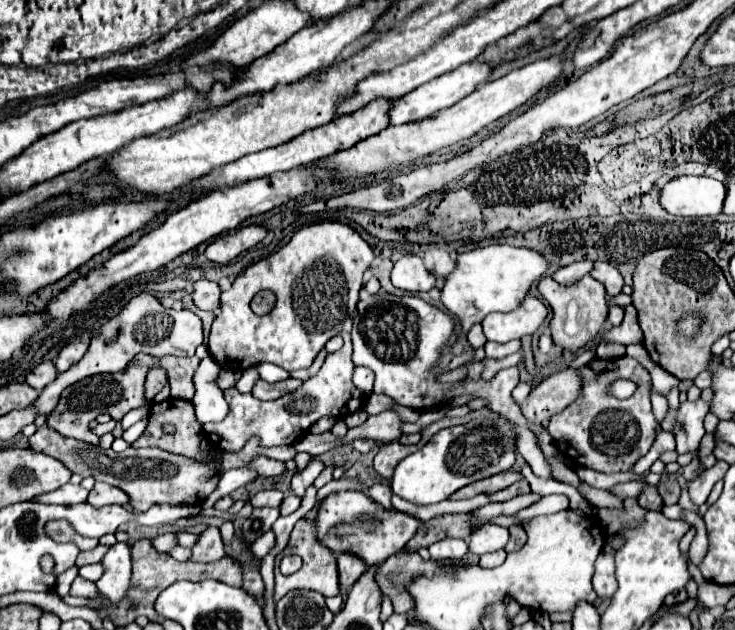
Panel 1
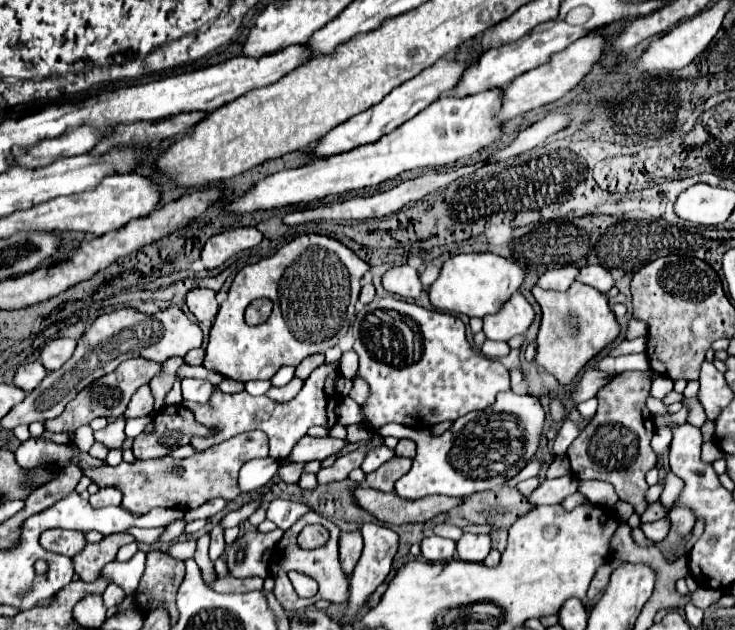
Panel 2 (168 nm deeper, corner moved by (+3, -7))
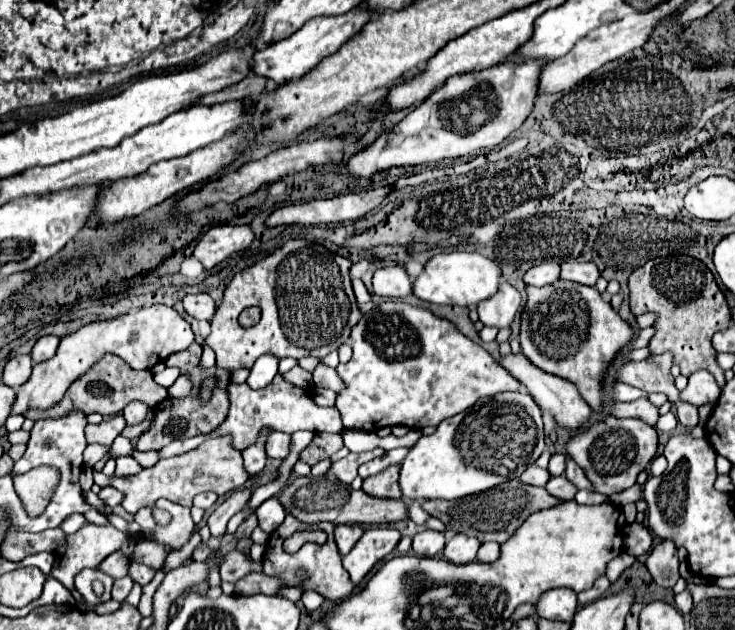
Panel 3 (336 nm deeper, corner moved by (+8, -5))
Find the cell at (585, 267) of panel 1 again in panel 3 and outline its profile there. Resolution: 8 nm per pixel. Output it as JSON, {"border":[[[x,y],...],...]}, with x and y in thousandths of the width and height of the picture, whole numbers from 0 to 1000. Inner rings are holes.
{"border":[[[735,417],[724,427],[718,427],[713,437],[713,449],[727,452],[727,456],[751,452],[759,443],[762,443],[762,421],[759,417]]]}

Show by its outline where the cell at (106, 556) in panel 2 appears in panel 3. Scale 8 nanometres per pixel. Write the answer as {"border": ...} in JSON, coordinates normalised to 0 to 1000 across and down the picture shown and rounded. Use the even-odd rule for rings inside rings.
{"border":[[[120,830],[106,846],[93,849],[90,868],[82,878],[73,878],[73,916],[101,938],[98,929],[103,910],[120,900],[133,900],[150,878],[161,875],[171,856],[174,849],[152,833],[133,837]]]}

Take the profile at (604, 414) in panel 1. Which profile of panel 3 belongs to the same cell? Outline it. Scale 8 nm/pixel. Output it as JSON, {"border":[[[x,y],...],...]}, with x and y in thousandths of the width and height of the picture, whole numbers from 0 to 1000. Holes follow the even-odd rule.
{"border":[[[824,662],[822,668],[811,668],[805,678],[792,678],[778,697],[773,697],[770,719],[795,748],[808,744],[808,757],[800,757],[800,760],[805,763],[814,783],[830,789],[865,767],[868,751],[876,748],[879,738],[890,729],[893,703],[895,703],[893,681],[879,675],[876,668]]]}

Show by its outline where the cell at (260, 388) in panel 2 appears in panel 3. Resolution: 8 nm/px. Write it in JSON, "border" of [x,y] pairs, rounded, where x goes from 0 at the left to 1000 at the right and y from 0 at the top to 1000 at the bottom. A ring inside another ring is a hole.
{"border":[[[359,563],[340,586],[340,598],[337,598],[335,611],[340,611],[343,617],[362,614],[362,611],[370,608],[376,592],[378,592],[378,570],[370,567],[370,563]]]}

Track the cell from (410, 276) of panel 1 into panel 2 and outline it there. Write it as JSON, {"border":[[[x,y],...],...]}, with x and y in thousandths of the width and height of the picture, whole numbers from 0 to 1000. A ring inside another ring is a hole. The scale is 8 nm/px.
{"border":[[[546,421],[546,424],[535,424],[521,437],[521,459],[537,468],[546,468],[551,475],[567,475],[570,465],[576,462],[570,437],[562,424],[556,421]]]}

